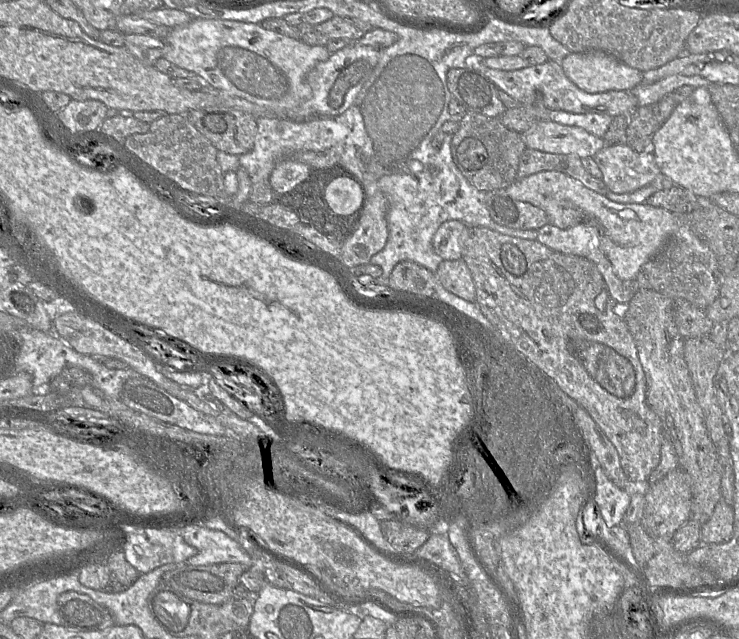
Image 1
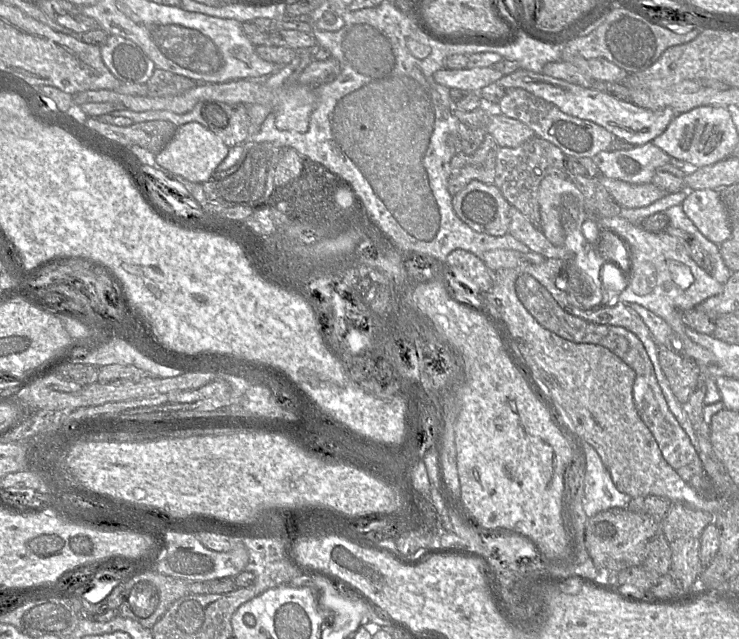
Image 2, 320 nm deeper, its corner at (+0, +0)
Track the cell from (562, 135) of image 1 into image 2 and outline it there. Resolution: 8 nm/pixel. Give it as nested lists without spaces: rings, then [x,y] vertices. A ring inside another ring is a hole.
[[[499,104],[497,107],[490,108],[492,115],[485,131],[495,138],[499,147],[518,147],[535,136],[534,131],[527,125],[502,114]]]

